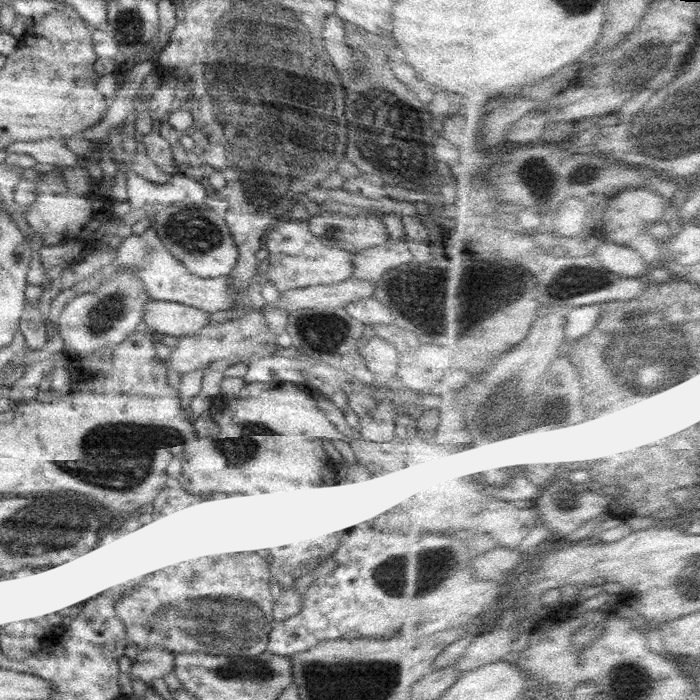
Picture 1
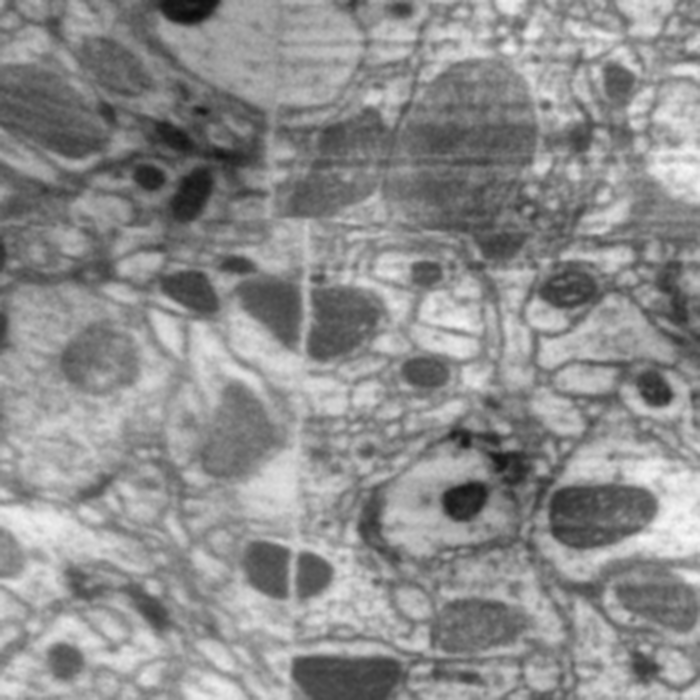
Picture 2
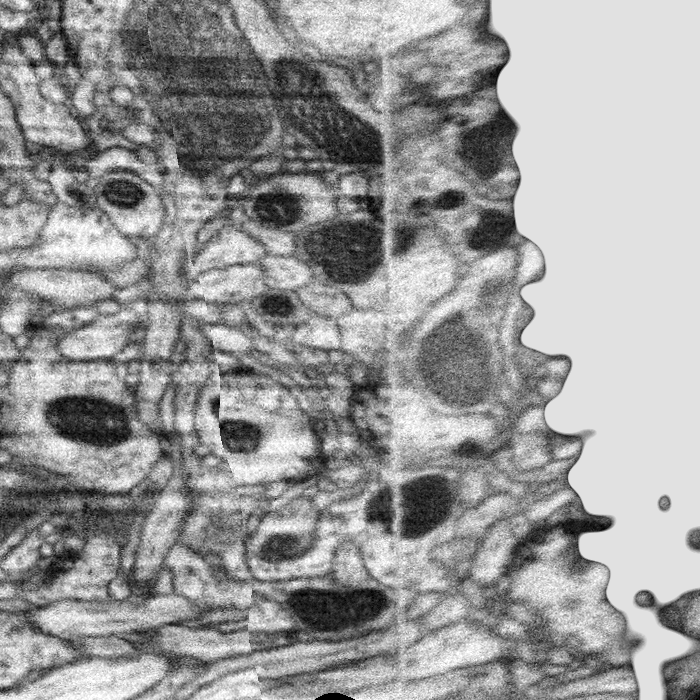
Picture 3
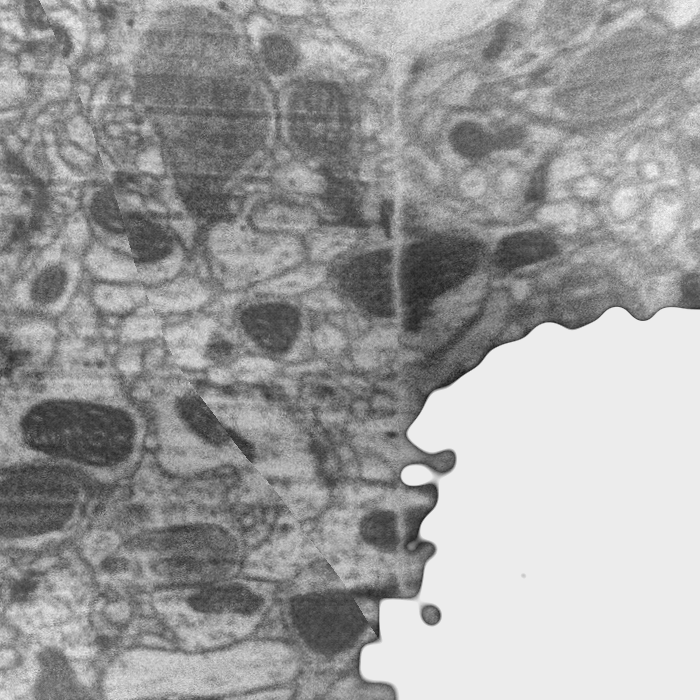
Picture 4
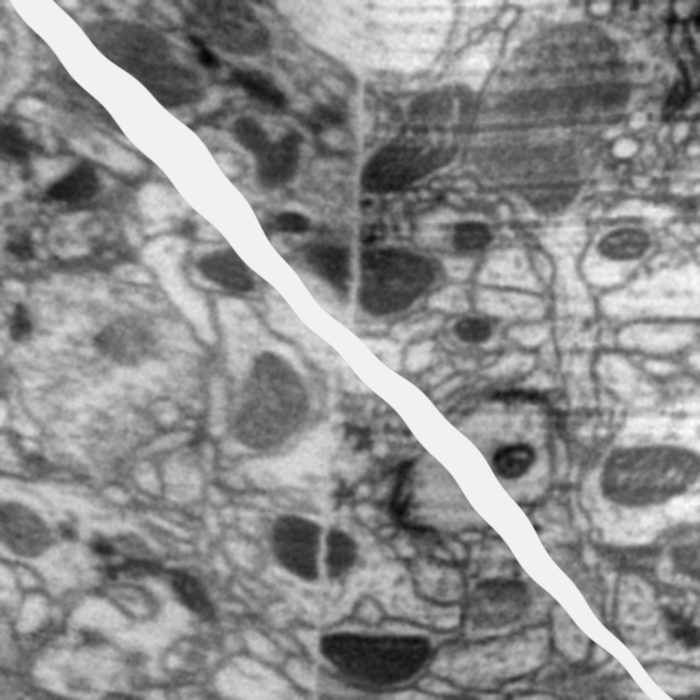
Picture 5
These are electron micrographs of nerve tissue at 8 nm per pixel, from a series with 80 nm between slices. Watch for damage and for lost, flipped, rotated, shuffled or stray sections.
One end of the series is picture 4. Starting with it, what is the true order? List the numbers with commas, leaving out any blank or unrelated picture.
4, 1, 2, 5, 3

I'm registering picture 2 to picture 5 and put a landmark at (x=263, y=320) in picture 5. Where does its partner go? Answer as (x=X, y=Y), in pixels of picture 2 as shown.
(x=230, y=345)

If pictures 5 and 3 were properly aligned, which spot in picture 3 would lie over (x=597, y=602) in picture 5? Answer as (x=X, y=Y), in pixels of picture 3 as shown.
(x=135, y=546)

